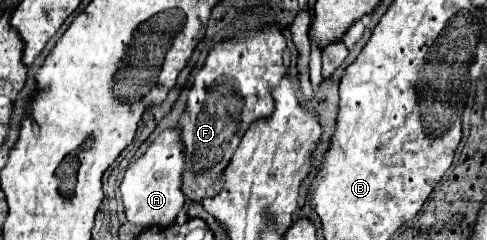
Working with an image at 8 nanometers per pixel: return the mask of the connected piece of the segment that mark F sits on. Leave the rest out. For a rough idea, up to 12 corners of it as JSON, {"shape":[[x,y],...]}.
{"shape":[[279,26],[215,44],[181,124],[183,192],[223,190],[285,76]]}

